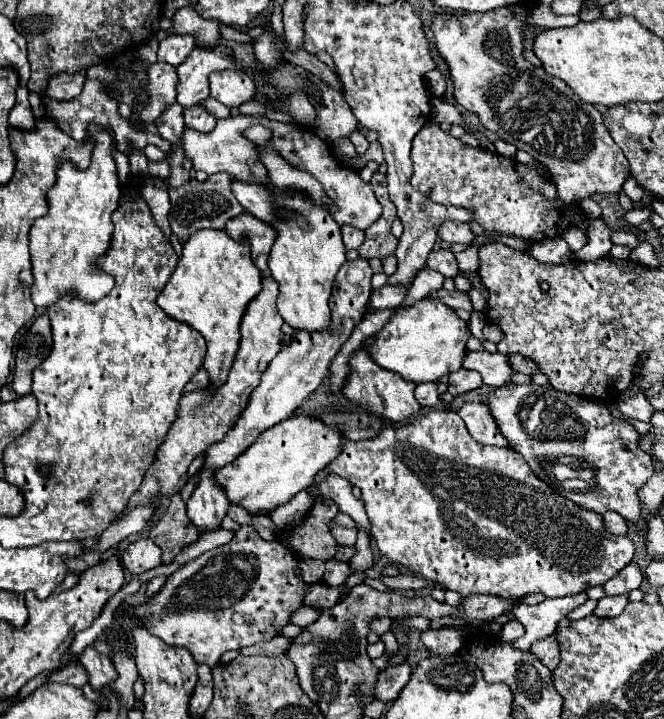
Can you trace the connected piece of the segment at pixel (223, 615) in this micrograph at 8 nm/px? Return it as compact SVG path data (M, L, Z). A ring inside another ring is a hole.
M242 526L234 534L232 542L182 564L174 574L170 574L166 584L154 596L134 608L132 622L144 626L168 646L186 648L196 662L214 666L224 652L272 640L276 632L288 624L292 612L302 606L302 598L308 588L308 584L304 584L296 574L296 568L298 558L288 548L280 542L266 542L254 528Z

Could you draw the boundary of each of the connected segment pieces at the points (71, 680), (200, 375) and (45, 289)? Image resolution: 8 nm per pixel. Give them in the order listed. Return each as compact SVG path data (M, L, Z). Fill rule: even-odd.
M72 662L70 666L54 672L48 682L64 682L64 684L82 688L88 682L88 674L86 674L86 668L80 662Z
M198 370L198 372L192 376L192 380L184 386L184 390L186 390L186 392L194 392L194 390L202 390L202 388L206 388L206 386L208 386L208 376L206 376L204 370Z
M104 128L94 132L90 138L92 142L92 162L88 170L78 170L74 162L66 160L58 164L58 180L50 192L46 192L48 200L48 214L42 218L36 218L30 230L30 254L32 254L32 268L34 268L34 286L32 286L32 302L38 308L48 308L50 304L58 302L68 290L76 290L80 298L94 302L104 298L112 286L114 278L104 274L94 266L94 260L102 256L110 248L110 234L114 230L112 226L112 212L118 208L120 200L120 182L118 182L118 172L116 172L116 160L114 160L114 138L112 134Z

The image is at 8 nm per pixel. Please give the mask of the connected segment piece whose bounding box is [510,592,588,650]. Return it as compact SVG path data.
M582 592L576 596L544 600L538 606L518 604L512 612L514 612L516 620L526 628L526 634L518 640L512 640L510 644L514 644L516 650L530 650L530 646L536 640L542 640L542 638L554 634L556 622L560 618L564 618L568 612L572 612L574 608L578 608L580 604L584 604L586 600L588 600L588 596Z

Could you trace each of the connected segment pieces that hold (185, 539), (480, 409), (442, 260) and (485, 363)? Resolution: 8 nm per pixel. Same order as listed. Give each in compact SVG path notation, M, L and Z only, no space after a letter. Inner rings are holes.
M178 494L170 498L166 514L148 532L148 538L160 546L162 564L172 564L180 550L198 540L198 530L186 516L186 502Z
M466 402L458 410L458 416L464 420L466 428L470 430L470 434L476 442L488 444L488 446L498 446L498 448L510 448L506 438L500 434L494 418L490 416L486 404Z
M438 250L438 252L432 252L428 256L428 266L444 276L456 276L458 274L458 262L456 262L456 256L454 252L450 250Z
M468 350L466 358L462 360L462 366L466 370L474 370L482 376L484 384L490 388L498 388L506 382L510 382L512 370L508 364L508 358L498 354L498 352L486 352L486 350Z

